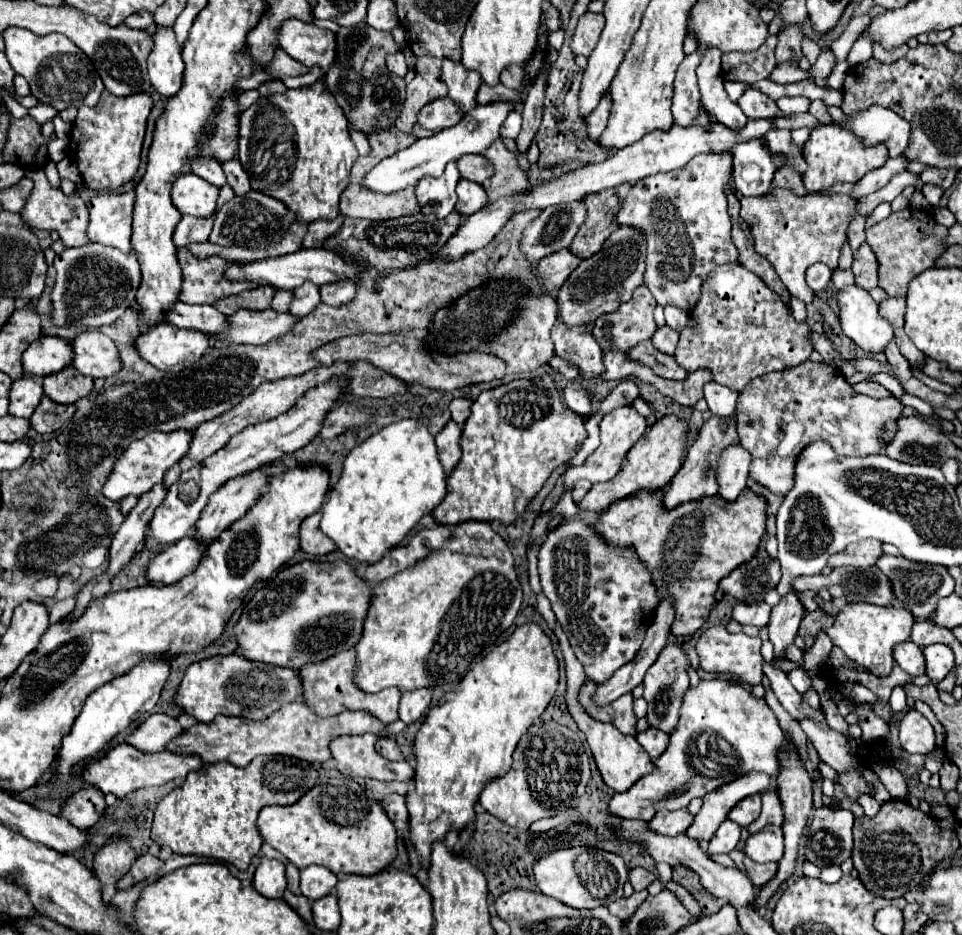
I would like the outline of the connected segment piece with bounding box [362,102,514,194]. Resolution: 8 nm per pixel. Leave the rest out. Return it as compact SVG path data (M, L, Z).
M496 102L496 104L486 104L486 106L476 106L470 110L456 126L444 128L436 132L430 138L420 138L416 140L410 148L396 152L390 158L384 158L378 166L374 166L362 180L362 188L380 192L380 194L394 194L398 190L404 190L408 186L416 186L416 182L424 176L440 176L444 172L444 166L452 160L458 160L464 154L482 154L484 150L490 148L494 140L500 138L500 126L506 120L506 114L514 110L514 102Z

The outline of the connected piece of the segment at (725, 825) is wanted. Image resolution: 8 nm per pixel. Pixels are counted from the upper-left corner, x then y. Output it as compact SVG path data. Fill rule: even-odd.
M724 820L710 840L710 854L730 854L740 840L740 826L732 820Z

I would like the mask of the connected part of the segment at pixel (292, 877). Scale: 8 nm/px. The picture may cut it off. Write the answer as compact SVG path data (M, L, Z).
M284 862L284 864L286 864L288 890L290 890L290 892L294 892L294 894L300 894L300 888L298 888L298 874L300 874L300 870L298 870L294 864L290 864L290 862Z

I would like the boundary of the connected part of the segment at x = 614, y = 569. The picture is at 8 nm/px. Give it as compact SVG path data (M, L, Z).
M584 520L564 522L548 532L544 544L538 550L538 574L542 592L552 602L552 610L560 620L570 646L576 658L582 662L588 678L602 684L636 656L652 622L652 618L638 616L652 616L660 598L656 596L656 588L652 588L652 576L648 576L648 568L644 568L644 564L632 556L632 548L612 548L612 544L608 544L604 536L600 538L596 528Z

